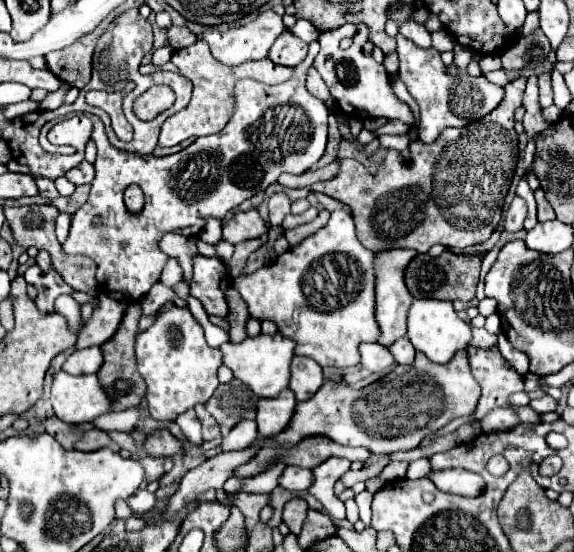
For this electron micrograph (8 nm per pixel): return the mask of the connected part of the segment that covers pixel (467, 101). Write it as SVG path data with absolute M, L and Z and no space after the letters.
M398 35L398 55L400 55L400 79L406 83L408 91L420 105L420 125L418 125L418 139L424 143L432 143L442 129L446 127L464 127L472 121L482 119L494 107L500 105L504 97L504 89L498 85L492 85L482 75L470 77L464 69L458 71L458 75L450 73L448 67L440 59L440 51L434 47L420 49L406 37Z

